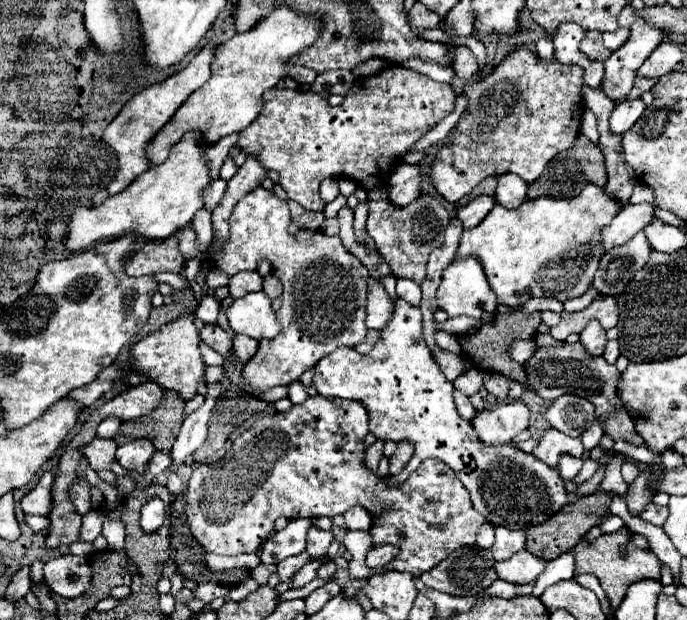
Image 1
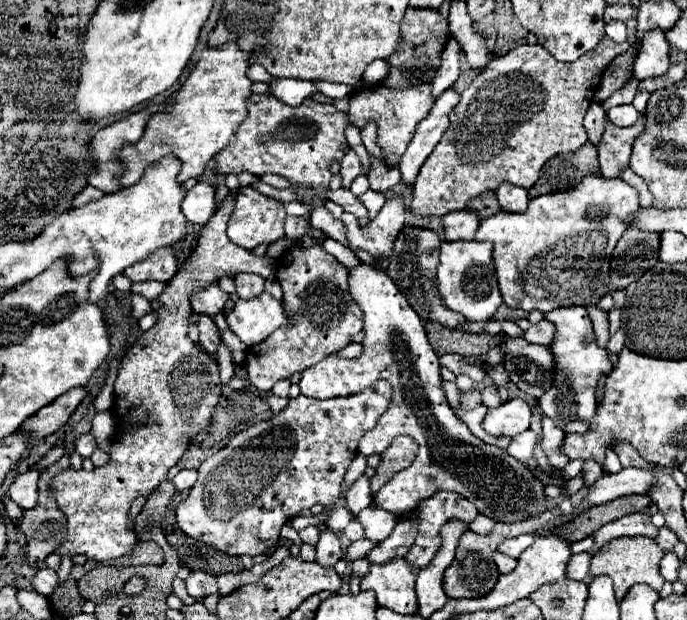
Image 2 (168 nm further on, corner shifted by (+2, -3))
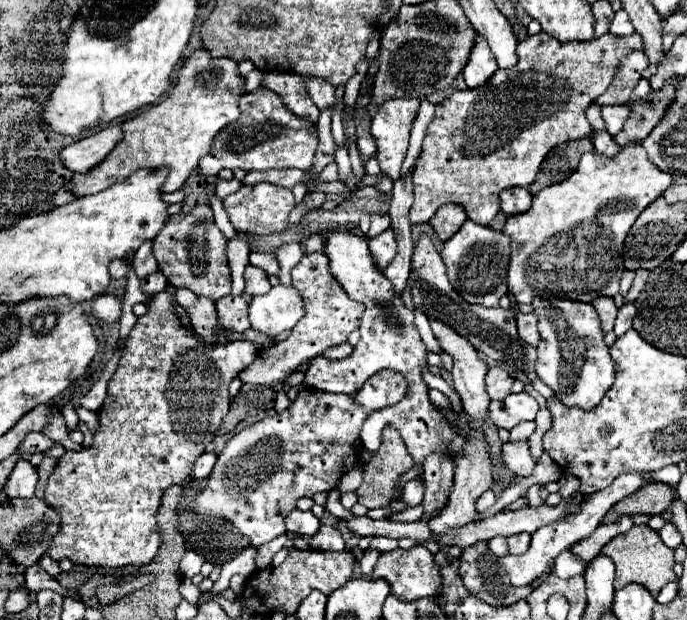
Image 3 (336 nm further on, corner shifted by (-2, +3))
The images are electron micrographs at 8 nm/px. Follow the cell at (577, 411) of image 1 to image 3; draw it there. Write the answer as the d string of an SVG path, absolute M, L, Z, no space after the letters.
M534 298L532 308L538 316L540 332L540 342L536 348L538 378L546 382L566 406L592 410L614 382L614 362L608 354L594 306L562 298Z

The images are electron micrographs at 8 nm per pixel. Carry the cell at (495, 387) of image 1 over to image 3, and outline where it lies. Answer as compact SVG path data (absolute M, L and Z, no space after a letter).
M494 366L486 374L486 392L492 400L502 400L510 394L514 378L500 366Z

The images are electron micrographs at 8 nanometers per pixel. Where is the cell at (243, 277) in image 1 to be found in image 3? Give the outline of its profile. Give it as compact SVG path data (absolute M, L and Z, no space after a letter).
M246 266L246 272L244 272L244 280L246 280L246 294L248 296L260 296L260 294L266 294L272 286L266 278L266 272L256 268L256 266Z

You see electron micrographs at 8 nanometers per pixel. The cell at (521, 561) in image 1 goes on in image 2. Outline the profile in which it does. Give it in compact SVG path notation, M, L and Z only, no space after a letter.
M494 552L494 562L496 562L500 574L510 574L518 564L518 560L514 560L514 558L506 556L506 554L500 554L500 552Z

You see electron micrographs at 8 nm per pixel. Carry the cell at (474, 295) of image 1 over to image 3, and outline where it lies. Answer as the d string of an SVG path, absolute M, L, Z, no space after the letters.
M466 220L462 228L444 242L442 260L448 268L448 278L454 290L458 290L458 294L462 294L462 298L470 304L492 308L498 306L500 298L508 292L506 272L510 262L510 238L506 238L504 232Z

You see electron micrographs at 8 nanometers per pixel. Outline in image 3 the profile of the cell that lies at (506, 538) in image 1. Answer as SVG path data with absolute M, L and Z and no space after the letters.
M514 534L508 538L508 550L510 554L522 554L526 552L530 546L530 534Z

